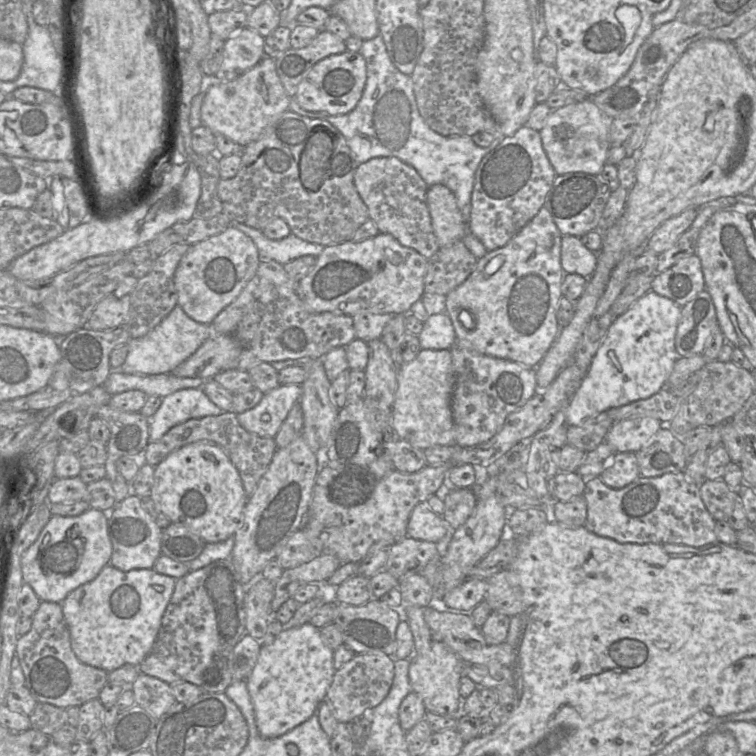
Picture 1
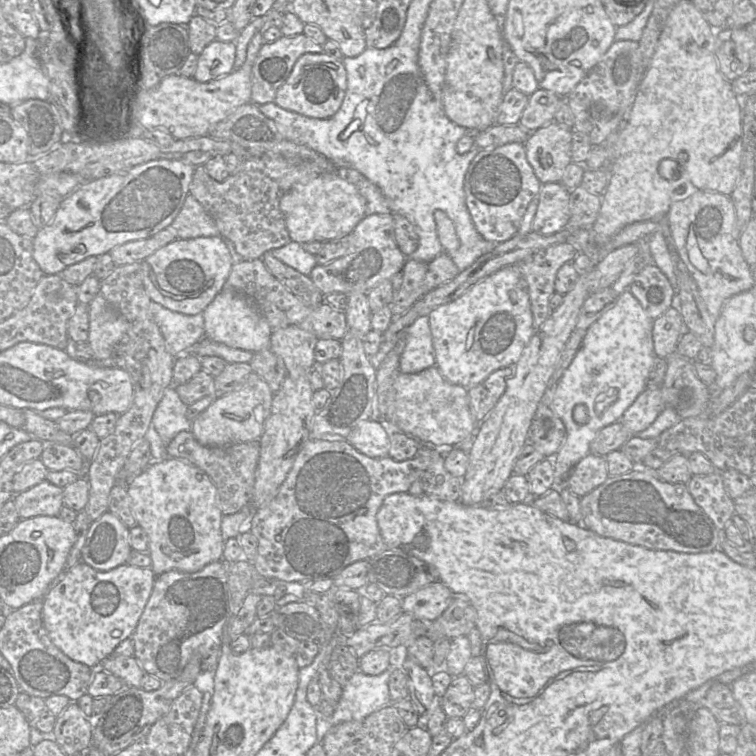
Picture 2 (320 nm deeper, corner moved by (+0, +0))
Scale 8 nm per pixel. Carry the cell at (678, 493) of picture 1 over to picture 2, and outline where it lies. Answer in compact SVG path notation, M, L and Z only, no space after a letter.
M636 466L633 470L609 476L605 482L580 498L581 524L594 533L652 550L703 553L720 549L719 530L695 503L687 484L661 480L656 470Z

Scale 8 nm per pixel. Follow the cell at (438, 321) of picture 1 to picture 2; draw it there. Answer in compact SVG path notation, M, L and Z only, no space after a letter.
M428 315L418 317L407 329L399 359L401 373L417 373L435 365Z

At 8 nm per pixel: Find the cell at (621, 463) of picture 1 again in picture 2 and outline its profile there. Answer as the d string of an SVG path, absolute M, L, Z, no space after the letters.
M589 453L573 467L564 486L581 498L605 482L608 477L605 457Z

